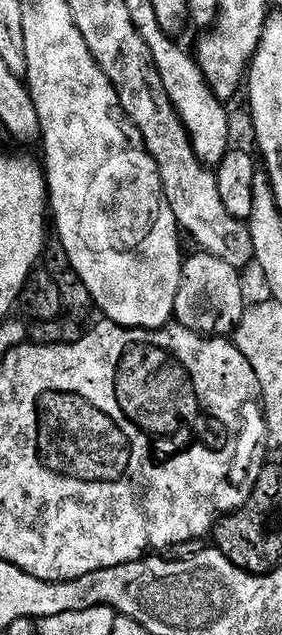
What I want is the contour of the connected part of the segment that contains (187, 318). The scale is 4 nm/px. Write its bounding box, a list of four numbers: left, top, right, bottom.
[173,252,247,336]

